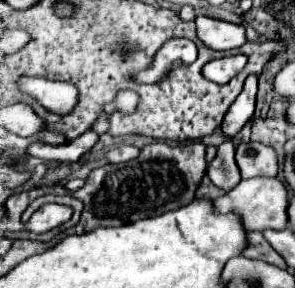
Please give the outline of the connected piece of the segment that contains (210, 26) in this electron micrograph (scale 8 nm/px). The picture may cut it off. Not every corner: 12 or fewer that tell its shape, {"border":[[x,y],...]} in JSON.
{"border":[[197,17],[199,39],[217,51],[245,41],[245,27]]}

